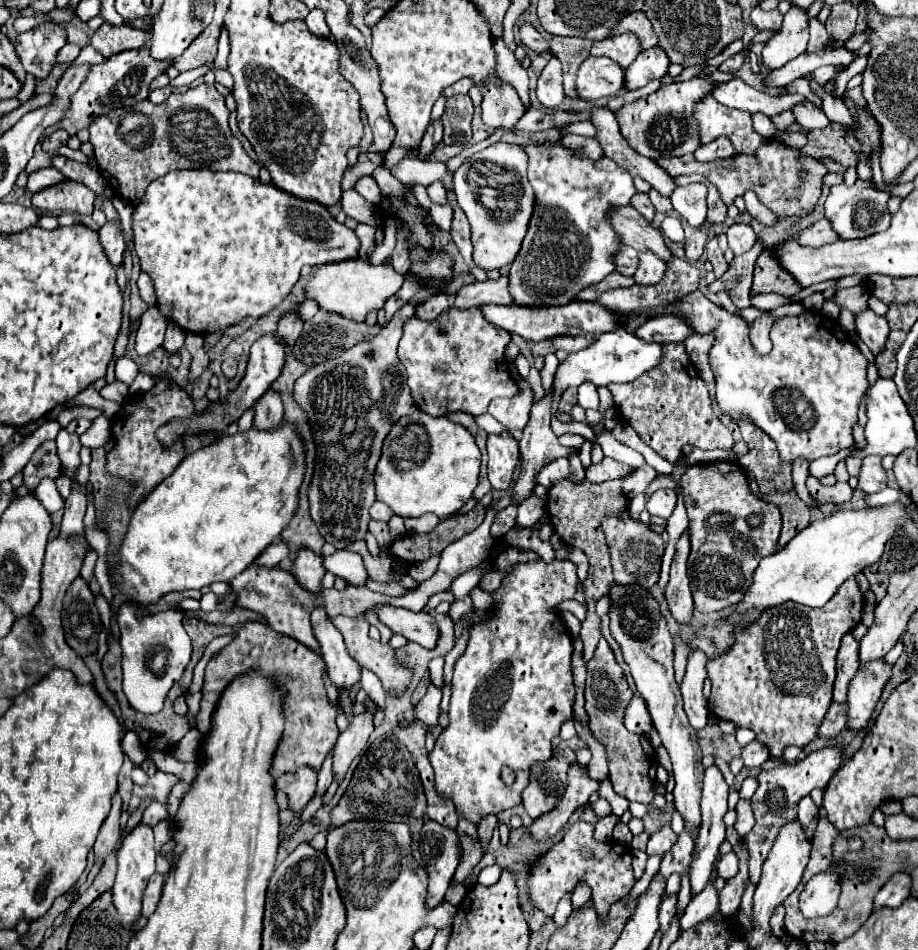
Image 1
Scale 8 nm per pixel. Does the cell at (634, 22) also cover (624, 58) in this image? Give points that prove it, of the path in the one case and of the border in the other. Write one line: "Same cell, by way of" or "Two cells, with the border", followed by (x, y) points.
Two cells, with the border (608, 38), (620, 34), (632, 33), (635, 37), (637, 37), (638, 44), (641, 44), (642, 50)

